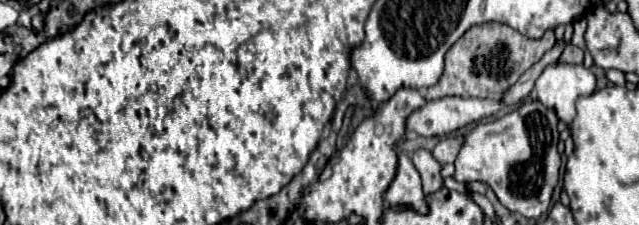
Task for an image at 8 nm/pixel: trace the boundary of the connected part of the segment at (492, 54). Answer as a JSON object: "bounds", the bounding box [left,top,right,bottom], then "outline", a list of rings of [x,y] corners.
{"bounds":[425,22,555,100],"outline":[[[485,22],[485,24],[477,24],[473,28],[469,28],[445,54],[445,72],[441,76],[441,80],[435,86],[429,86],[425,92],[427,100],[439,100],[445,96],[461,96],[461,98],[489,98],[493,96],[503,96],[521,76],[523,72],[527,72],[533,64],[537,64],[541,60],[541,56],[551,50],[555,46],[555,36],[553,30],[545,32],[543,38],[539,40],[531,40],[523,34],[519,34],[515,28],[501,24],[501,22]]]}

